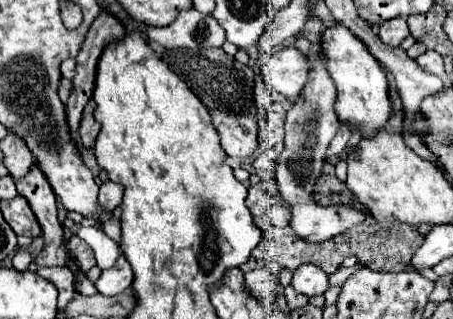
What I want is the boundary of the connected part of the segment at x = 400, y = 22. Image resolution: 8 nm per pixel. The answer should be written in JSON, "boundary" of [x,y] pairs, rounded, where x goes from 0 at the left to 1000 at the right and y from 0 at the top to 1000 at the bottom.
{"boundary":[[[890,50],[854,63],[837,82],[837,119],[854,144],[881,144],[885,125],[894,125],[898,113],[903,113],[903,82],[898,82],[898,63]]]}

